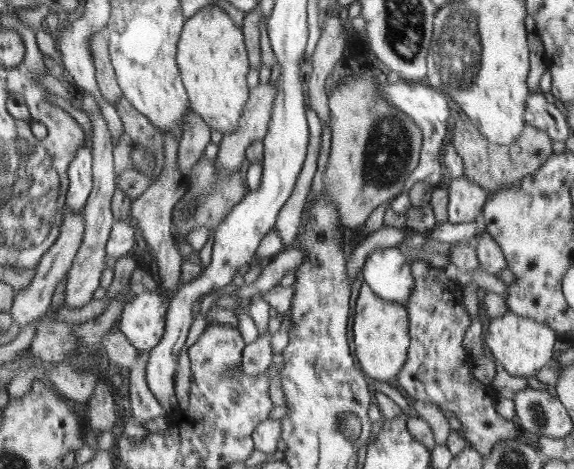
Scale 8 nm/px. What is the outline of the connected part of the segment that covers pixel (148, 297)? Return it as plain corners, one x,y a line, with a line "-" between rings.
140,292
124,304
119,330
137,349
151,351
162,340
169,302
155,292

